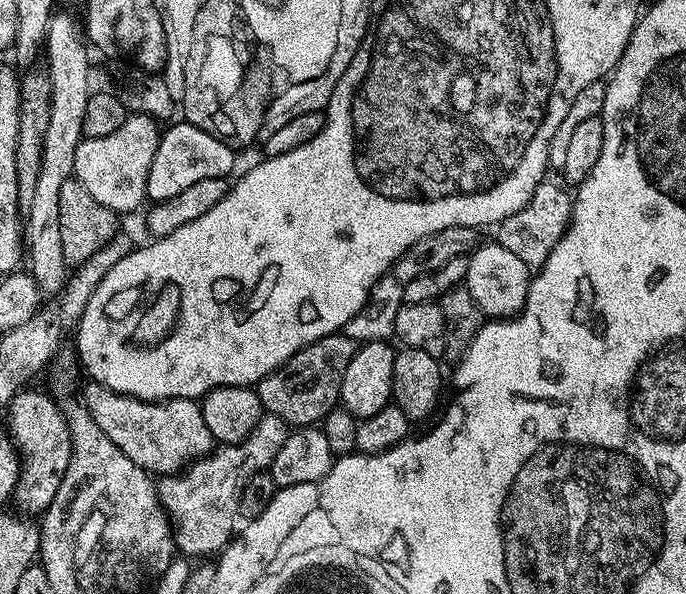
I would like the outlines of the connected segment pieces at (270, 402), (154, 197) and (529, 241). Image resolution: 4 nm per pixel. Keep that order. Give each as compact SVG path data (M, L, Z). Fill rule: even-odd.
M343 334L327 336L298 350L281 368L276 368L255 385L265 413L282 418L289 426L316 426L331 408L340 404L342 374L350 366L357 345Z
M187 122L172 124L160 133L160 145L154 154L150 174L146 178L147 199L155 202L174 198L182 190L187 190L193 182L202 178L231 177L232 167L236 164L237 154L232 145L218 137L211 136L206 130L199 129Z
M541 182L534 190L530 202L522 206L522 210L510 214L494 228L495 243L512 251L516 257L522 258L522 262L526 262L529 270L538 270L544 265L550 250L558 246L558 242L568 230L569 222L572 221L573 193L563 183L560 183L561 185L548 183Z

